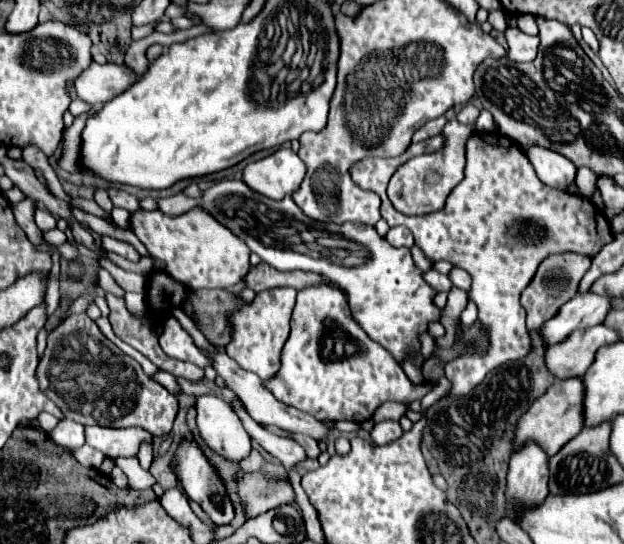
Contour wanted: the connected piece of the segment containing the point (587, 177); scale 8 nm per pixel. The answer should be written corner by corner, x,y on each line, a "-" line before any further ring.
578,168
578,174
576,174
576,186
578,186
578,194
580,196
586,196
590,200
590,196
596,192
596,174
588,168

